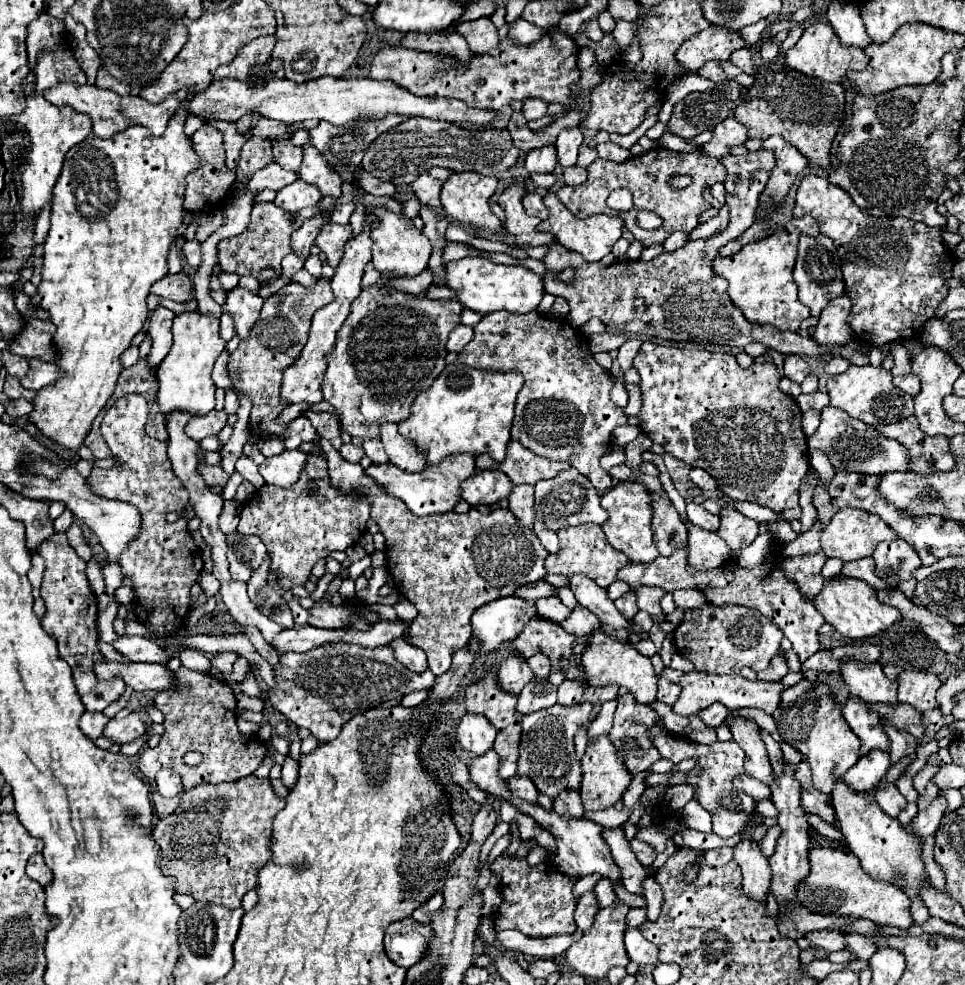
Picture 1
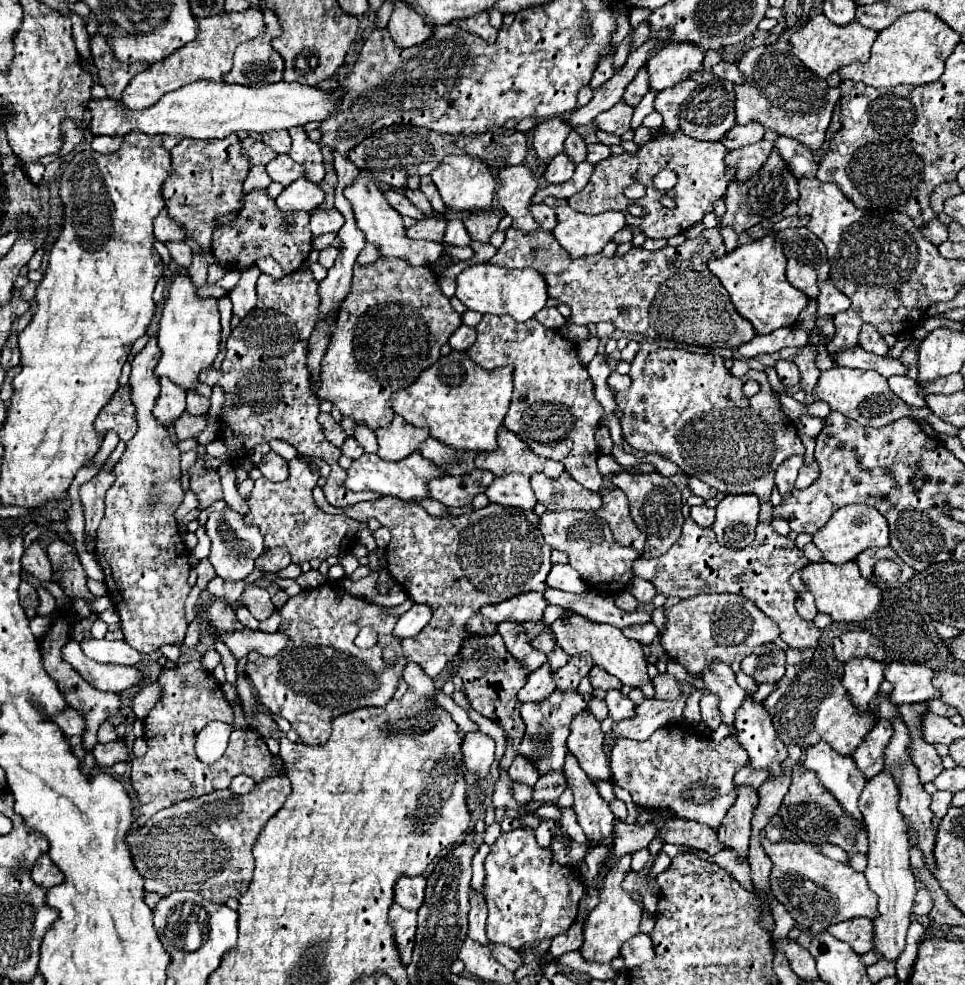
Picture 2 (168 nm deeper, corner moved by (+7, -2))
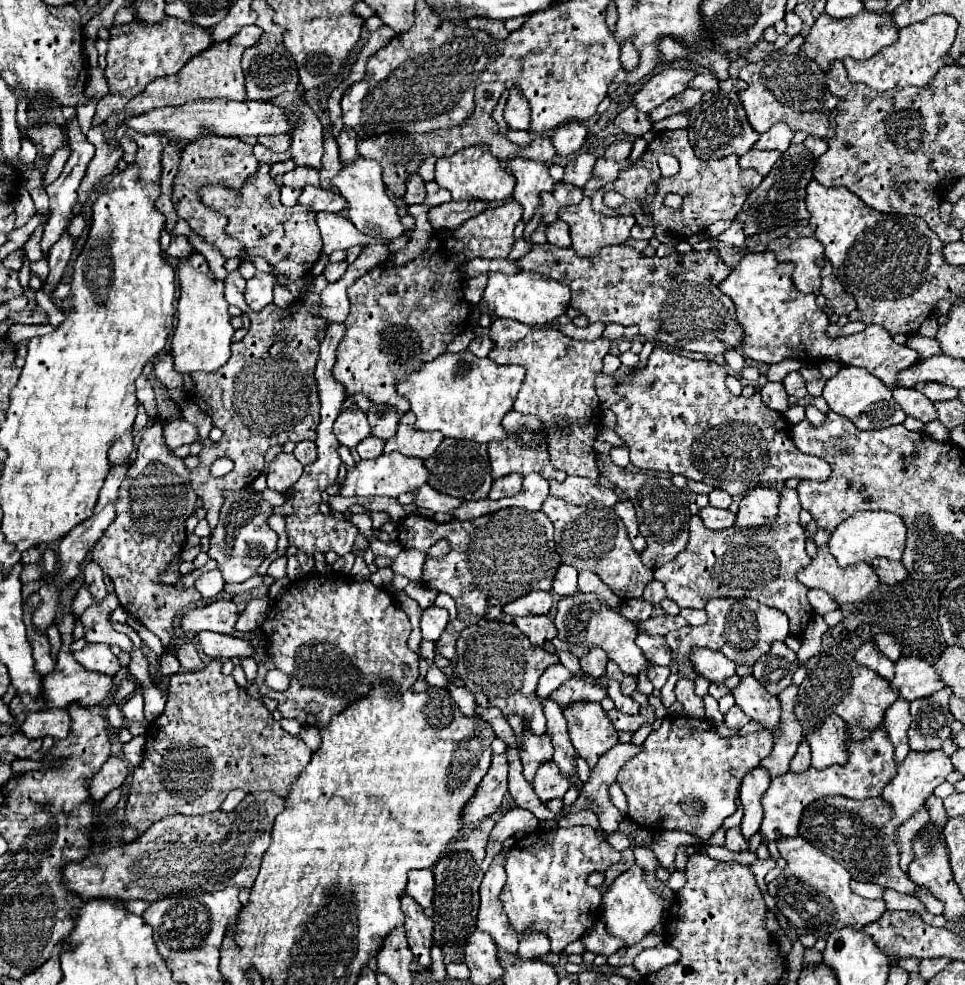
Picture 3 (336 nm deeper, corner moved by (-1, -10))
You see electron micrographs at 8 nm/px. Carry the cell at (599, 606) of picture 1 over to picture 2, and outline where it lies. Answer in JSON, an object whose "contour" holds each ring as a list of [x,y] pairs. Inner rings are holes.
{"contour":[[[562,564],[552,566],[546,578],[546,584],[550,588],[558,588],[564,592],[584,592],[586,590],[586,584],[582,582],[580,574],[572,566],[562,566]]]}

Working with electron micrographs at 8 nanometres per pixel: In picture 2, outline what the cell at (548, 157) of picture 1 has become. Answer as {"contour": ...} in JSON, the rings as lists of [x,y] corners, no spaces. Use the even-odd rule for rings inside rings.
{"contour":[[[554,116],[550,120],[538,122],[534,130],[534,140],[532,140],[532,146],[538,158],[550,162],[556,154],[564,152],[564,140],[568,138],[570,132],[572,132],[572,126],[562,116]]]}

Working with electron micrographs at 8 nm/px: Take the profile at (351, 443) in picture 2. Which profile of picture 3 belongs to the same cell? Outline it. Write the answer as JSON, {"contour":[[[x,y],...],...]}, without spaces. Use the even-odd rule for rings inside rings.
{"contour":[[[366,438],[362,440],[358,446],[356,446],[356,452],[360,454],[360,458],[378,458],[382,454],[382,448],[384,448],[384,440],[378,440],[378,438]]]}

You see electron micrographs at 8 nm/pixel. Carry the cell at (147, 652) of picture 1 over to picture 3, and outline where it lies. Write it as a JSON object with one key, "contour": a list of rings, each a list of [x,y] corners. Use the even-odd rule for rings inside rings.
{"contour":[[[88,644],[84,650],[74,652],[74,658],[94,672],[104,672],[110,676],[116,676],[120,670],[118,656],[112,654],[108,644]]]}

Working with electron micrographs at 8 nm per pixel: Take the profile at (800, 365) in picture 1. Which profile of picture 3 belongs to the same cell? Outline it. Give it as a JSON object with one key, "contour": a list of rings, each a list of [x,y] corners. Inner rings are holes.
{"contour":[[[790,372],[790,374],[784,378],[784,386],[786,386],[788,396],[804,398],[804,396],[808,394],[808,392],[806,392],[806,380],[802,378],[800,372]]]}

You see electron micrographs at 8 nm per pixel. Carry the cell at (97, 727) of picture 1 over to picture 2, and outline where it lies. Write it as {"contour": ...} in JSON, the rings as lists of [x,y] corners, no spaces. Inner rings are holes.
{"contour":[[[66,706],[60,714],[56,714],[56,716],[52,718],[52,722],[54,722],[54,724],[62,730],[62,734],[66,734],[66,736],[80,736],[82,730],[84,730],[84,722],[82,722],[80,714],[78,714],[74,708],[70,708],[70,706]]]}

